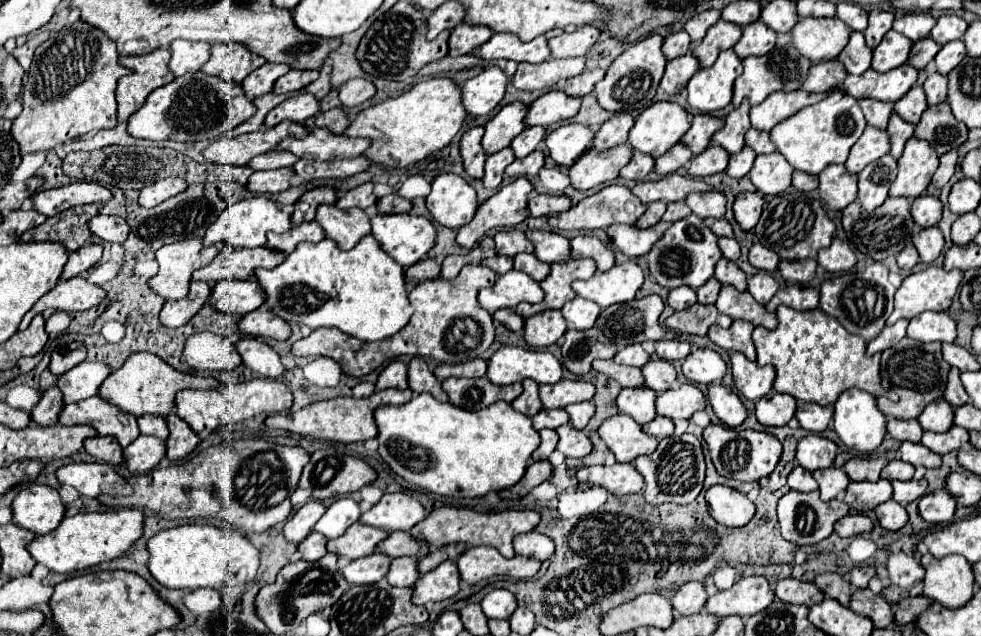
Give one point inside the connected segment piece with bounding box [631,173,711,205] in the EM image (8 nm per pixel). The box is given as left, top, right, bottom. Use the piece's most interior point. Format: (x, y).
(673, 187)

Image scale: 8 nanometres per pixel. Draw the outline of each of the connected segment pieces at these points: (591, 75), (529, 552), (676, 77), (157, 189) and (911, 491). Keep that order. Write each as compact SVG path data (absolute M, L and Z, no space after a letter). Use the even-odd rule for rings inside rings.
M593 69L593 71L583 71L565 83L565 93L571 97L585 97L587 93L593 91L595 83L605 77L603 69Z
M531 531L531 533L521 533L513 539L513 547L517 555L525 555L525 557L533 557L537 561L547 561L551 559L555 545L553 539L549 539L543 533Z
M687 53L683 57L677 57L673 61L667 61L663 79L661 79L661 89L667 95L677 95L685 89L687 81L695 75L695 71L699 71L699 61Z
M169 177L169 179L157 181L157 183L149 185L149 187L143 187L141 195L139 195L139 203L143 207L155 207L155 205L167 201L169 197L175 197L177 193L181 193L185 189L187 189L187 183L183 183L183 179Z
M921 479L921 481L893 481L893 499L899 503L899 505L907 505L919 497L923 497L927 491L927 481Z

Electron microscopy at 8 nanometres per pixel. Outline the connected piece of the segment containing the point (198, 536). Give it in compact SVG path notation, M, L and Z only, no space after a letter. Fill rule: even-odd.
M181 525L163 529L147 541L149 561L147 569L159 585L167 589L219 589L223 585L237 585L240 571L240 585L251 582L259 567L259 551L247 541L241 531L219 529L213 525Z

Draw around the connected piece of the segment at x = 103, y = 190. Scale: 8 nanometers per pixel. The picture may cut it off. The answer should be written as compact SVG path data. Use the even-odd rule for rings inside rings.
M71 183L65 187L55 187L55 189L45 189L35 193L35 209L47 217L53 217L65 209L71 209L75 205L85 205L85 203L99 203L99 201L109 201L113 195L107 187L97 185L97 183Z

